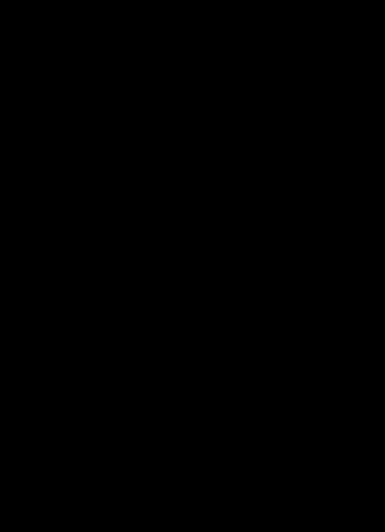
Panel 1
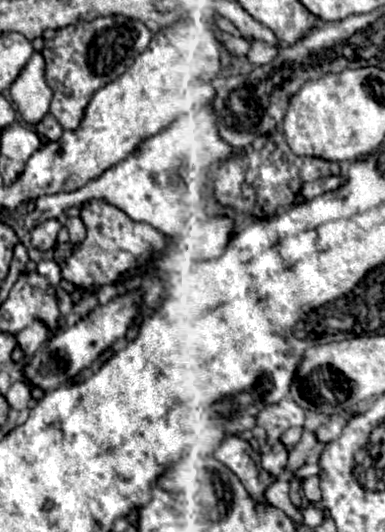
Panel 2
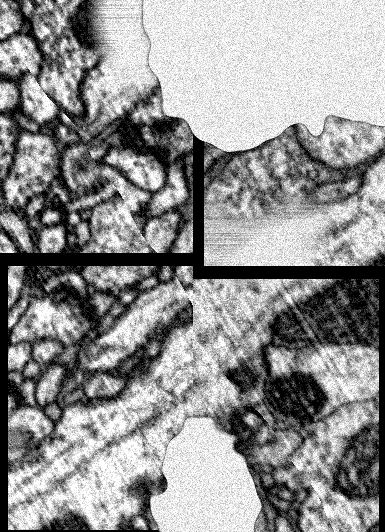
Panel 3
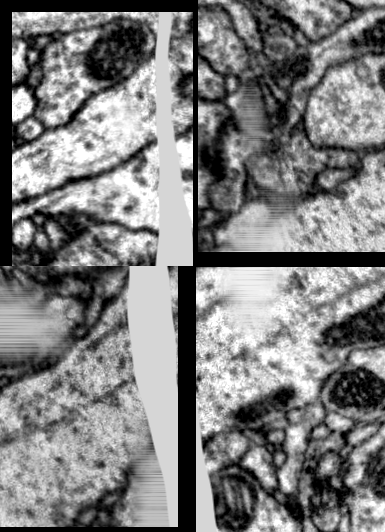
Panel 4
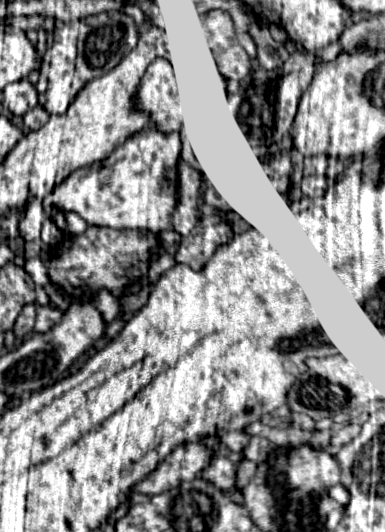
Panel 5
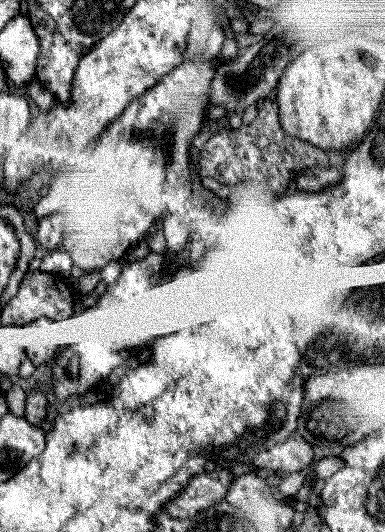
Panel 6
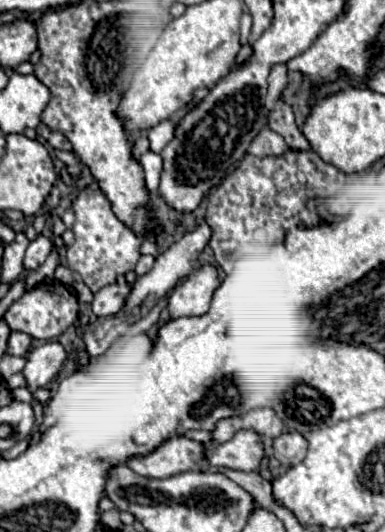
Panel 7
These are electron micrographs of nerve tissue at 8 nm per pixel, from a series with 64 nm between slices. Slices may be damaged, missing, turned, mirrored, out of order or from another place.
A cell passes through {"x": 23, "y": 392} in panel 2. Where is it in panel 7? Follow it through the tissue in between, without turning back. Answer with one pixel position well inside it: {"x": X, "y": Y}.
{"x": 45, "y": 362}

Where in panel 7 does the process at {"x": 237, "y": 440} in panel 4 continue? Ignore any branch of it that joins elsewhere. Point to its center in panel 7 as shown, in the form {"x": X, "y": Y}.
{"x": 177, "y": 455}

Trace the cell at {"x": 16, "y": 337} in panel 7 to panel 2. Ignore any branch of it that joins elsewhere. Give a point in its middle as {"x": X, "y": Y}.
{"x": 32, "y": 338}

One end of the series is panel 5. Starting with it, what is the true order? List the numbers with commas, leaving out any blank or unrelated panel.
5, 4, 2, 6, 3, 7

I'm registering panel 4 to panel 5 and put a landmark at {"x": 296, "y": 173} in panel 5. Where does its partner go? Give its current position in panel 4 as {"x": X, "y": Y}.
{"x": 307, "y": 164}

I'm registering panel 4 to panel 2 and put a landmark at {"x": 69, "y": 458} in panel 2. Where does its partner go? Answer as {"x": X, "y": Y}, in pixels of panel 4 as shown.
{"x": 30, "y": 446}

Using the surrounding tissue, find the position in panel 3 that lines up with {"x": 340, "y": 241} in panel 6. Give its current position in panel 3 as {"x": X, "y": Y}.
{"x": 350, "y": 244}

